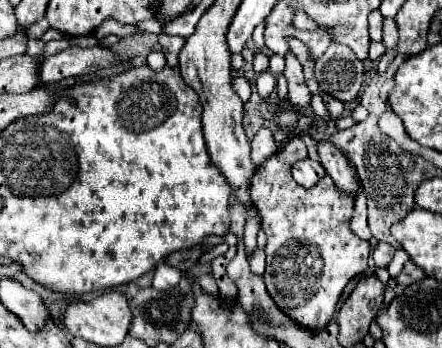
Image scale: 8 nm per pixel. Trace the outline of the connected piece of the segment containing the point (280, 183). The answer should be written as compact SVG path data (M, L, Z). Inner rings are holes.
M292 138L256 168L250 194L252 204L260 210L262 228L268 236L264 272L268 294L292 320L312 330L322 330L336 312L344 286L368 268L370 242L352 234L350 218L354 200L340 192L328 176L310 190L294 182L290 168L304 156L308 156L306 144L302 138Z

